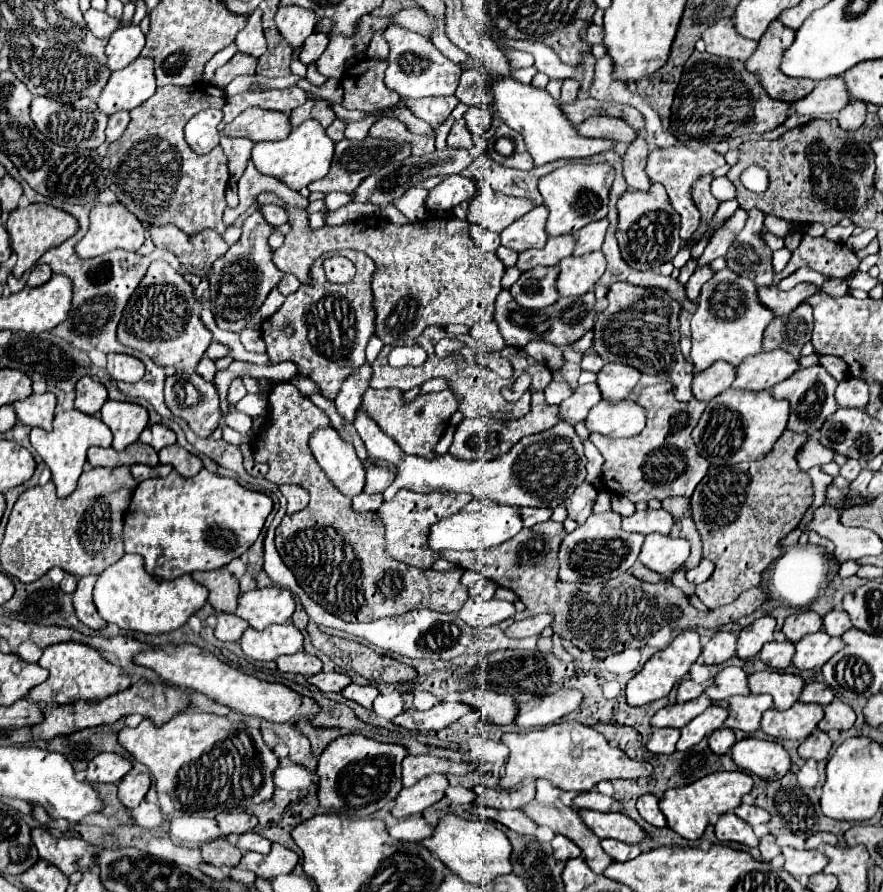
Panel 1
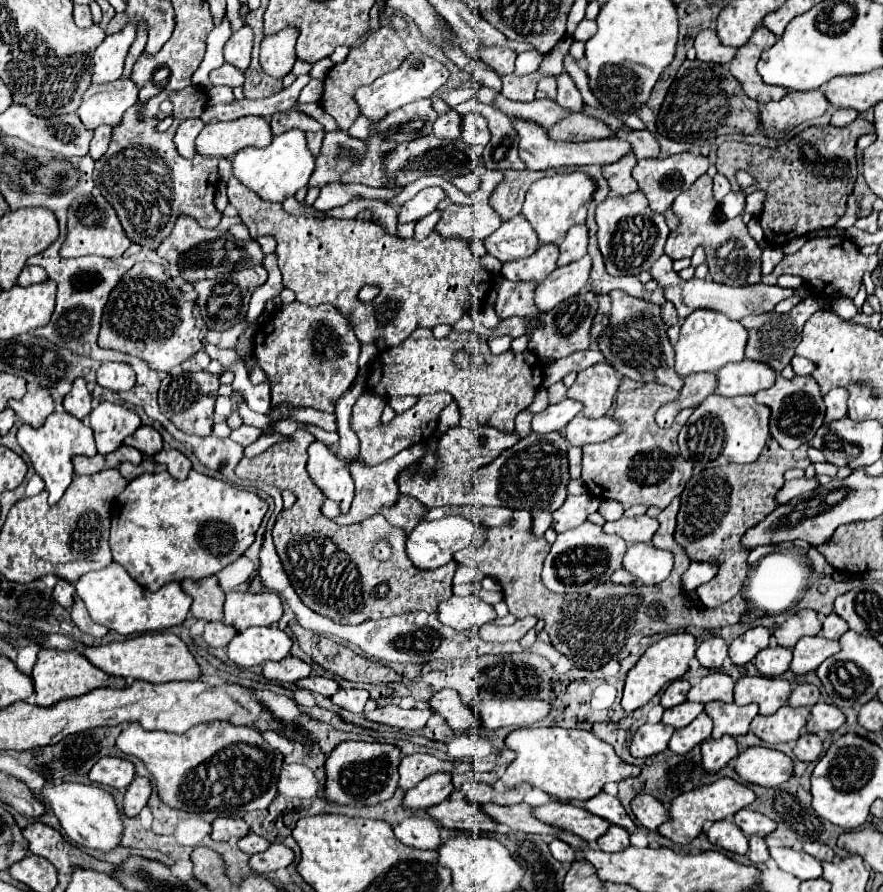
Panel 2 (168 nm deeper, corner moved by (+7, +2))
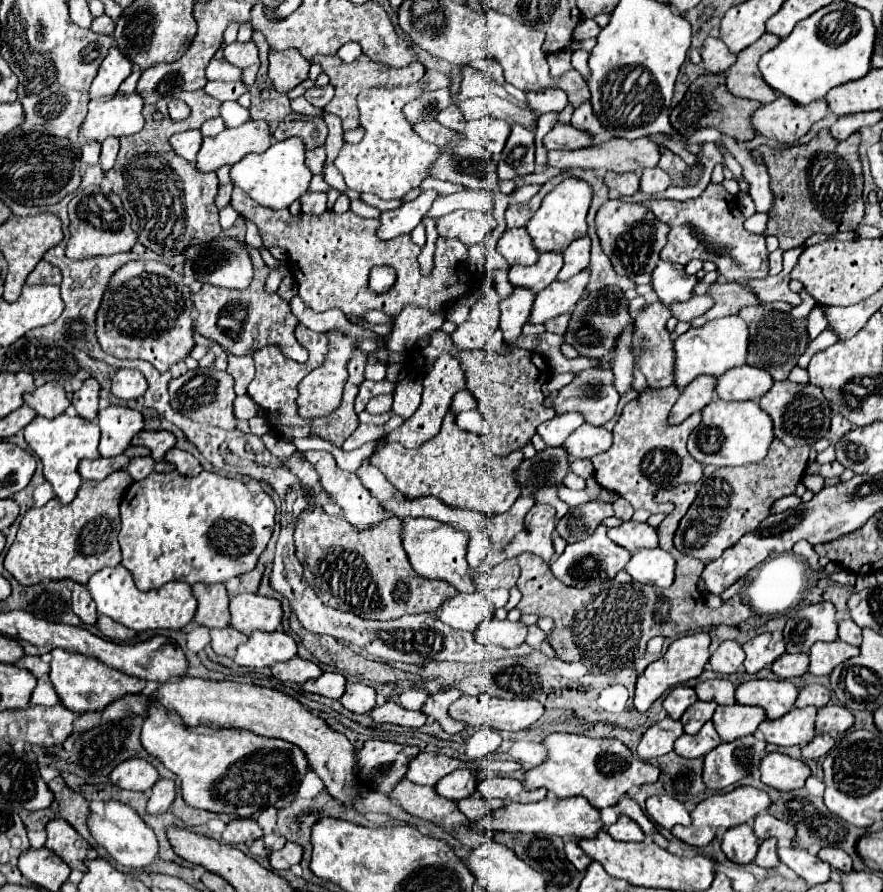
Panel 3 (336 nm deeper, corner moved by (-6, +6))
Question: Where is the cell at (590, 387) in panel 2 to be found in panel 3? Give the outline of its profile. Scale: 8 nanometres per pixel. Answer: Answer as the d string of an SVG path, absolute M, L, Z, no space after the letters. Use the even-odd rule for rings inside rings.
M586 369L586 371L576 373L570 385L560 389L556 399L552 401L552 409L556 411L556 415L576 411L584 417L586 423L600 427L600 425L604 425L606 421L610 421L614 417L618 399L620 399L620 395L614 389L614 373L610 369Z

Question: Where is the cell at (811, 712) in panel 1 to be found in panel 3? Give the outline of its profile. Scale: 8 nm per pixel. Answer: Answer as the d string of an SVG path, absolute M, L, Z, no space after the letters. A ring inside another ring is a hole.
M804 707L804 709L792 709L780 719L774 721L762 721L760 731L764 739L772 745L778 747L804 747L808 741L814 737L814 719L816 719L814 707Z

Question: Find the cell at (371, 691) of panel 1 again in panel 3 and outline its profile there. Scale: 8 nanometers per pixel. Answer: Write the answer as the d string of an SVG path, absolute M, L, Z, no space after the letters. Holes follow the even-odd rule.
M348 683L340 703L352 713L370 713L370 709L376 705L376 691L364 683Z

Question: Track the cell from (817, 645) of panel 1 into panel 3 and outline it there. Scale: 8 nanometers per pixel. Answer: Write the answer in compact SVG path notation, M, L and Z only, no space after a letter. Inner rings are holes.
M832 641L832 643L816 643L810 649L810 673L812 675L830 675L834 667L838 667L842 661L858 655L860 649L846 645L844 641Z

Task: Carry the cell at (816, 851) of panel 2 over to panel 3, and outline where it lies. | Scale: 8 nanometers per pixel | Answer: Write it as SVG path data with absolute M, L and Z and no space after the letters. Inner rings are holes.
M824 847L824 849L818 853L818 857L820 857L820 861L826 861L826 863L828 863L832 869L836 869L836 871L844 871L844 873L852 871L852 859L850 859L850 855L848 855L846 851L842 851L842 849Z

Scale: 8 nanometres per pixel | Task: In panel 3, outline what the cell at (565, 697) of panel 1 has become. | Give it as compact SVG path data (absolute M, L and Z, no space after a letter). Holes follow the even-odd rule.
M482 693L476 697L462 695L458 701L450 705L450 717L462 721L468 727L484 727L484 729L498 729L498 731L520 731L528 725L536 723L542 717L544 709L536 699L498 699L494 695Z

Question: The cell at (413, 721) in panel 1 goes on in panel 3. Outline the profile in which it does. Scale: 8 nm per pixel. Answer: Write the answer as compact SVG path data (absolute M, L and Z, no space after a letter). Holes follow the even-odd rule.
M386 701L384 705L374 707L370 711L370 717L374 723L394 723L394 725L412 727L412 729L422 727L426 721L426 715L422 711L408 711L394 701Z

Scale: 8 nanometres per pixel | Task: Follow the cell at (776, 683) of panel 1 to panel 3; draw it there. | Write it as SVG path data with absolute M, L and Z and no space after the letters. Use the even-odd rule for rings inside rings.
M750 679L736 689L736 703L756 705L766 711L768 719L778 719L794 709L798 689L790 681Z

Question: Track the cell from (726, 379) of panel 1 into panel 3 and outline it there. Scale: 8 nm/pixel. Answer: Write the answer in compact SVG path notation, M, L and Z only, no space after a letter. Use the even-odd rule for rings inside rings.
M698 377L686 389L682 389L678 401L674 403L674 407L670 411L668 423L680 425L692 413L702 411L706 407L706 403L710 403L714 399L714 381L716 381L716 377Z

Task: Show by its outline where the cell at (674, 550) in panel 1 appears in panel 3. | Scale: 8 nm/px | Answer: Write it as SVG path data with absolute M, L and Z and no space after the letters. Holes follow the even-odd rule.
M642 549L632 555L632 559L626 565L626 573L636 583L648 583L656 587L670 587L674 581L674 559L670 553L656 549Z

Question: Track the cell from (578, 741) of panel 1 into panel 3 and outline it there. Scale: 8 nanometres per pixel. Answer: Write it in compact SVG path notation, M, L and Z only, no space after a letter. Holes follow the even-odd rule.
M552 733L544 745L548 749L548 761L526 773L526 789L532 791L546 787L558 799L582 795L596 809L616 805L630 787L656 783L660 775L658 767L632 755L632 751L618 739L590 739L584 735Z

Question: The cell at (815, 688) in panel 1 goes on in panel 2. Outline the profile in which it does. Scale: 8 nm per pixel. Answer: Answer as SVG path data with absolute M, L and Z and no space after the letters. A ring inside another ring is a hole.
M801 683L793 687L793 693L789 697L791 707L813 707L819 701L819 689L809 683Z

